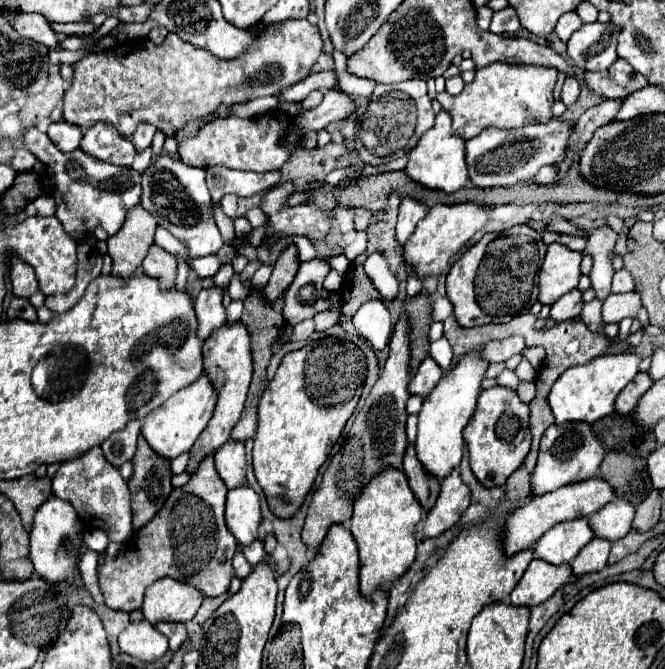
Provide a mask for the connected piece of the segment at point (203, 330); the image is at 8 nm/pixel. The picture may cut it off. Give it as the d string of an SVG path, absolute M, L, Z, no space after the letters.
M202 289L194 301L194 309L198 315L198 337L208 339L218 327L226 321L226 311L222 305L222 289Z

